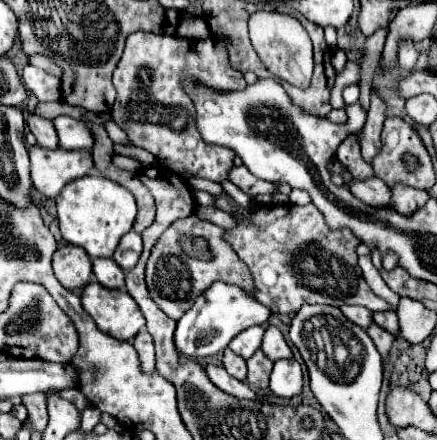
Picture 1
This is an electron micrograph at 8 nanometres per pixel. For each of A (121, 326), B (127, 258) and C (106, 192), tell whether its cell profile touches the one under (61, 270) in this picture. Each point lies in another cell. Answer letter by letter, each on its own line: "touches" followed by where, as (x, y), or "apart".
A: touches (85, 285)
B: apart
C: touches (81, 247)

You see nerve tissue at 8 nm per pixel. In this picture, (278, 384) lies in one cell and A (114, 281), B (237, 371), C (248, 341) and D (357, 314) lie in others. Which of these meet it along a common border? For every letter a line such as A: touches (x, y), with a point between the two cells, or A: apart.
A: apart
B: apart
C: apart
D: apart

